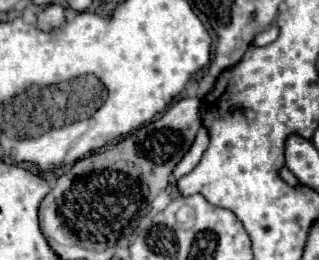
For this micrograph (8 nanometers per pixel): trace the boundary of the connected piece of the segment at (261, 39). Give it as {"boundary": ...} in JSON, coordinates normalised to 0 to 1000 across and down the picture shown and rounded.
{"boundary":[[[850,92],[837,115],[824,115],[818,131],[806,131],[806,138],[793,146],[793,177],[837,177],[843,162],[856,162],[856,154],[868,146],[868,131],[875,131],[868,92]]]}

